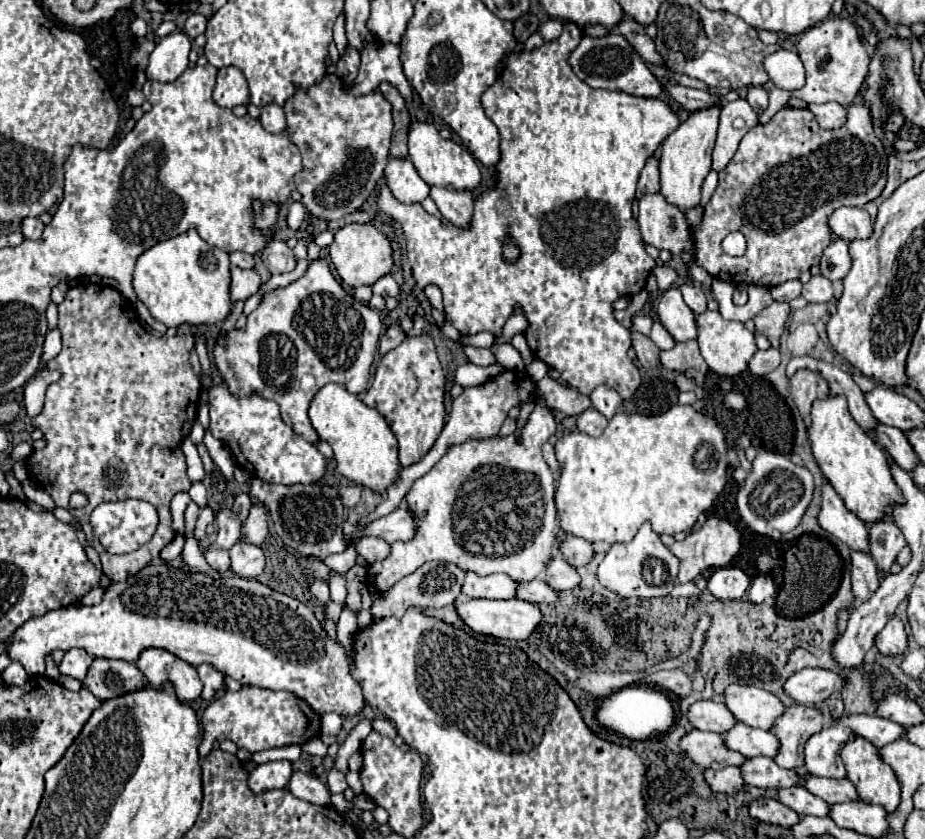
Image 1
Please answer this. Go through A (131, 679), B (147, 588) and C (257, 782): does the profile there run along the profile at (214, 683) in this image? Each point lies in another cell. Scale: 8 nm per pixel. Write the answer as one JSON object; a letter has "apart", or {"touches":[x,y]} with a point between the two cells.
{"A":"apart","B":{"touches":[213,666]},"C":"apart"}

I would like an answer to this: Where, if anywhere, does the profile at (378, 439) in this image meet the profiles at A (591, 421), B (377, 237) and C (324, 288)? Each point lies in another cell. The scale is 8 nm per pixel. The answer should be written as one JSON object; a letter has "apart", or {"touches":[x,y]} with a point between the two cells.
{"A":"apart","B":"apart","C":{"touches":[315,395]}}

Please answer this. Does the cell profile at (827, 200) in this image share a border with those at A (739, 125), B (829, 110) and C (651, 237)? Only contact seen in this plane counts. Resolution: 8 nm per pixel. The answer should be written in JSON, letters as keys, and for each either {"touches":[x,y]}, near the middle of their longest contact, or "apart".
{"A":{"touches":[738,146]},"B":{"touches":[817,121]},"C":{"touches":[692,245]}}

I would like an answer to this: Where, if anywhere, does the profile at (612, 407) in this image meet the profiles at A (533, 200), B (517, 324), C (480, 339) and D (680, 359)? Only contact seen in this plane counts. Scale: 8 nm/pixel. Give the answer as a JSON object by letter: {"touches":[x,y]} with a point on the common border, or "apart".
{"A":{"touches":[609,386]},"B":"apart","C":"apart","D":"apart"}

